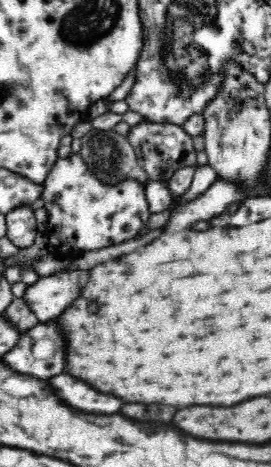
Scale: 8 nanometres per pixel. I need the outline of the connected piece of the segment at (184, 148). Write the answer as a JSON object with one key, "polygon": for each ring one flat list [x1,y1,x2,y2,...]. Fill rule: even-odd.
{"polygon":[[144,121,126,131,128,141,134,148,139,165,148,175,149,181,165,181,186,166,197,166,196,150,193,146,193,137,182,127,176,124,159,124]]}

